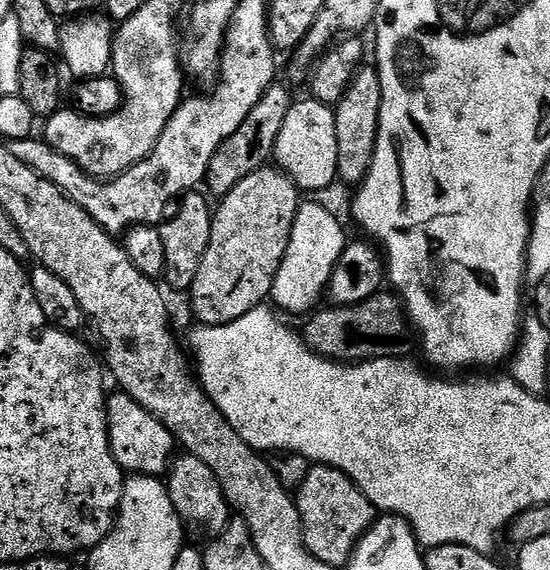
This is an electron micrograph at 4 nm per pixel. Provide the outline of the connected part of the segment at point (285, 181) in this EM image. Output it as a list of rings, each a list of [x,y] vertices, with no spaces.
[[[276,166],[247,174],[231,194],[220,197],[212,213],[213,225],[203,262],[191,289],[197,324],[230,324],[243,314],[262,307],[270,299],[275,274],[287,254],[291,226],[299,207],[299,189],[290,176]]]

